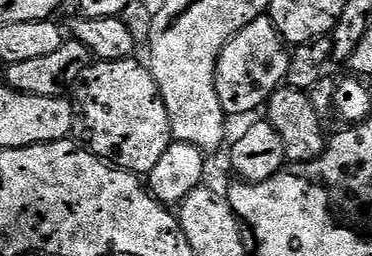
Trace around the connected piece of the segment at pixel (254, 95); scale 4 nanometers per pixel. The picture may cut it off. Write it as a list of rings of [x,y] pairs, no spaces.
[[[268,17],[251,21],[251,25],[237,33],[223,49],[215,73],[219,105],[223,105],[226,116],[249,115],[260,107],[262,110],[269,98],[285,83],[290,54],[290,48]]]

